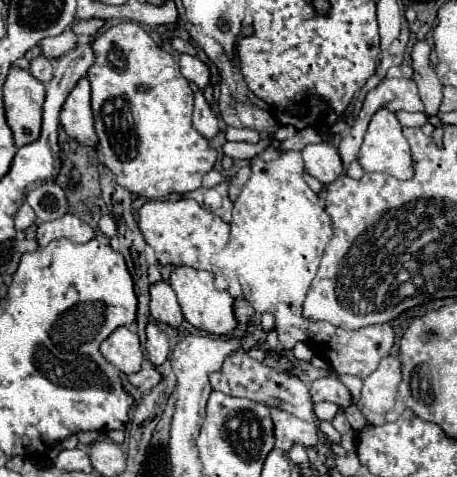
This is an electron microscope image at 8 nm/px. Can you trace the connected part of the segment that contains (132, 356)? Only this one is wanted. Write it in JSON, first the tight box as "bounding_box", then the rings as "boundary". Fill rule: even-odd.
{"bounding_box":[102,327,144,375],"boundary":[[[118,327],[102,345],[102,355],[118,367],[124,375],[132,375],[140,371],[144,353],[140,347],[140,339],[136,333],[132,333],[128,327]]]}

